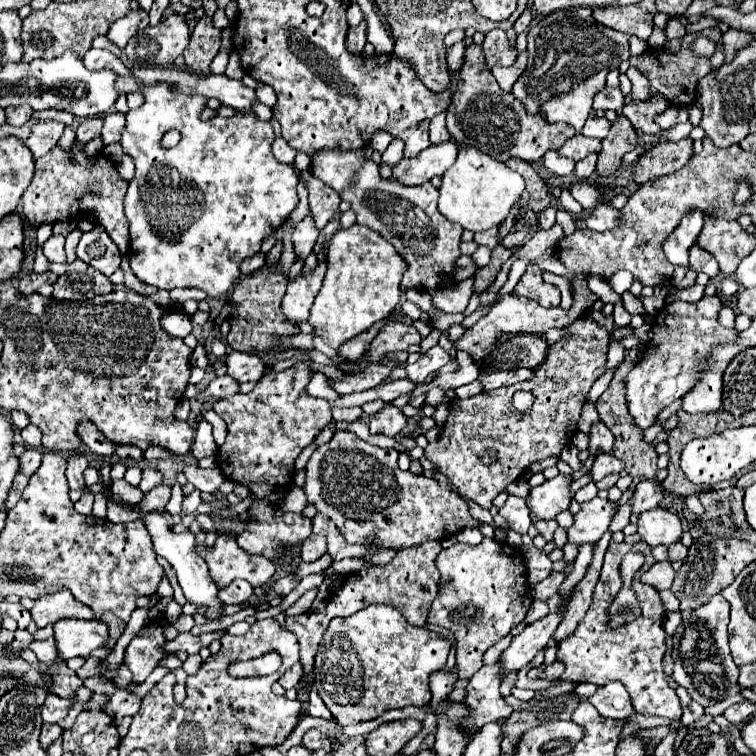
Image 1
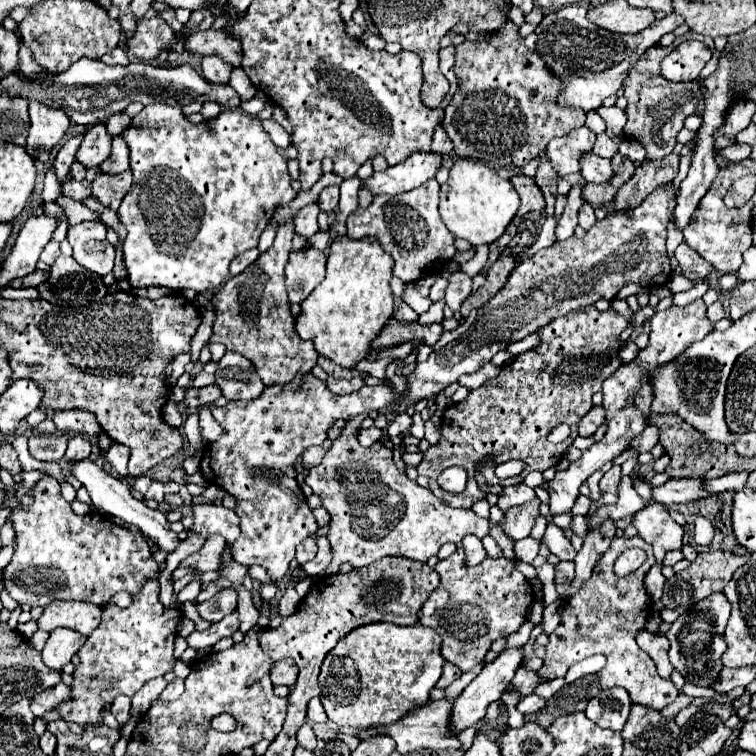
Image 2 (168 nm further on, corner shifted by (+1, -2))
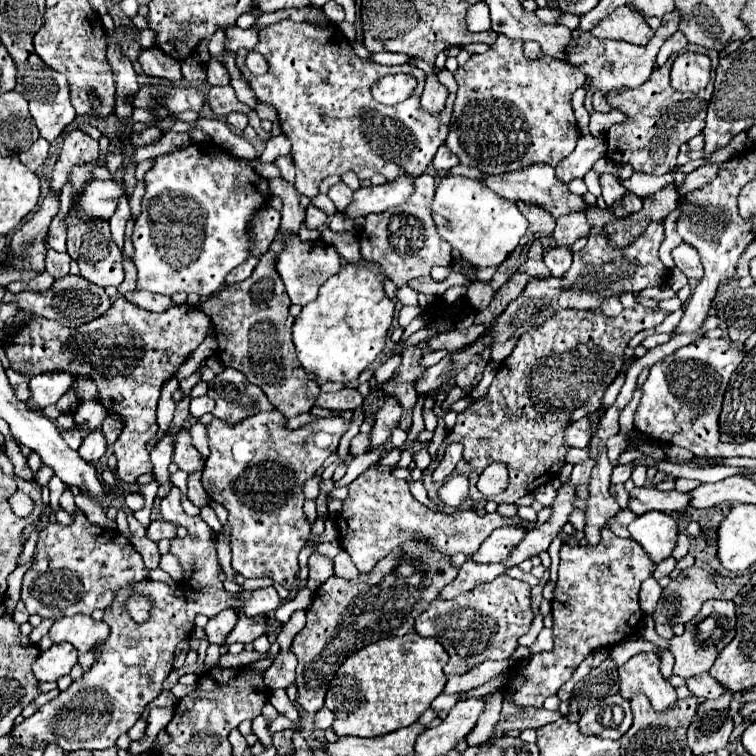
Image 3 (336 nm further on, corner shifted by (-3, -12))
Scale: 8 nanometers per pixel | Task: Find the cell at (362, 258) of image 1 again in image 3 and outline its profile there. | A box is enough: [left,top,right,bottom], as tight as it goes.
[292,260,394,384]

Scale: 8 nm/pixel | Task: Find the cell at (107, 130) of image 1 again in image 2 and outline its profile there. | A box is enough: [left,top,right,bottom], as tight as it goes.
[76,124,112,168]

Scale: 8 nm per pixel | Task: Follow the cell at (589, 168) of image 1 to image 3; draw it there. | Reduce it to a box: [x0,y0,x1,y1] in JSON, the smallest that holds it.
[544,246,572,276]

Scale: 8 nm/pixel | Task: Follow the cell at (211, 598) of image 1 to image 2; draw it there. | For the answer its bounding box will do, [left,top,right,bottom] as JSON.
[68,458,180,554]

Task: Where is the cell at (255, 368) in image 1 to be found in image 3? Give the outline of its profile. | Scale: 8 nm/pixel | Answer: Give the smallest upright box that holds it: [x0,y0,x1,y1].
[208,368,272,424]

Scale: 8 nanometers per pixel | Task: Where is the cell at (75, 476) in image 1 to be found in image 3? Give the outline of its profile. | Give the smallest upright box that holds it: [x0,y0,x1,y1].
[78,430,106,464]

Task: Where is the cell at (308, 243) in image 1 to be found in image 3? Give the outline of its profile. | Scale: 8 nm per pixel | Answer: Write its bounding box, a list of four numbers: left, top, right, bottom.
[304,204,328,230]

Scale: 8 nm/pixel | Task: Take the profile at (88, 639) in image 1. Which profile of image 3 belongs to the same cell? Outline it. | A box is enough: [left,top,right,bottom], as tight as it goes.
[32,642,76,682]

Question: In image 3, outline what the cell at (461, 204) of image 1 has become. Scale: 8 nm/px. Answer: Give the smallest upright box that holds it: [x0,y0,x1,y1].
[432,176,528,266]

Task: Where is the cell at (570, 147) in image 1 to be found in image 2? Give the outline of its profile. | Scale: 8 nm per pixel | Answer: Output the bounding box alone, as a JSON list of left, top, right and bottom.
[582,152,612,184]

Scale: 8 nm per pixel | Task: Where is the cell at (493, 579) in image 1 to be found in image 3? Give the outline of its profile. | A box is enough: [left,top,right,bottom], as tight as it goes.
[414,574,534,674]

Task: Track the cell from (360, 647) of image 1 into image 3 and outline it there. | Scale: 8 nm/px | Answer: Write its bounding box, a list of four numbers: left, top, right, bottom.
[326,632,448,738]

